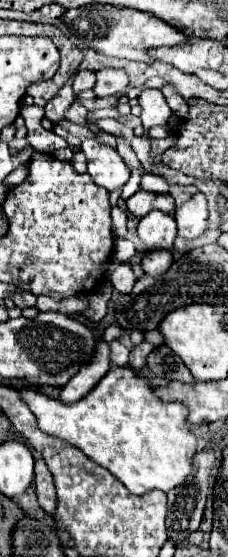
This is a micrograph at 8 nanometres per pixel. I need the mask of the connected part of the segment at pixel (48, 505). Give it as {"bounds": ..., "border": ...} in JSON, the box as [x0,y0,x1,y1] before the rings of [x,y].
{"bounds":[35,458,57,516],"border":[[[43,458],[35,460],[35,490],[37,490],[37,496],[39,496],[41,508],[49,516],[55,516],[55,508],[57,508],[55,484],[53,484],[53,476],[51,476],[47,464],[43,462]]]}

